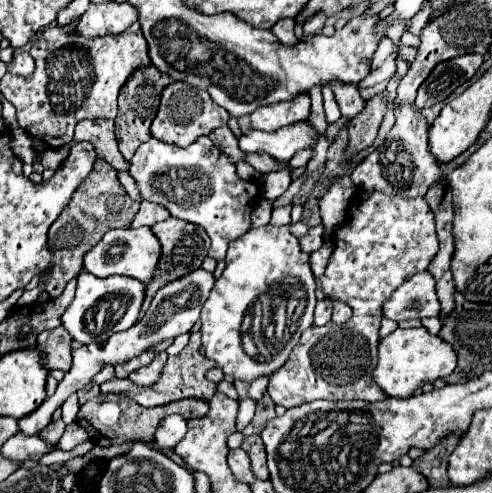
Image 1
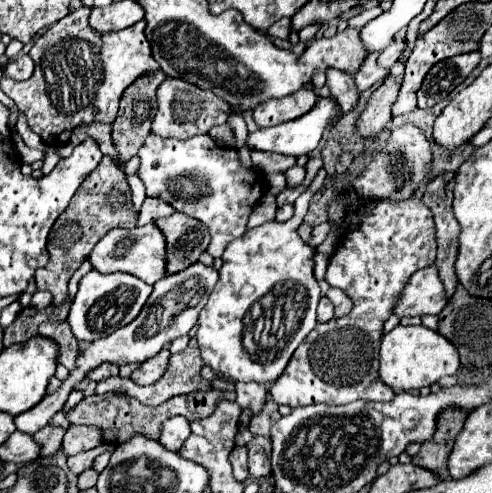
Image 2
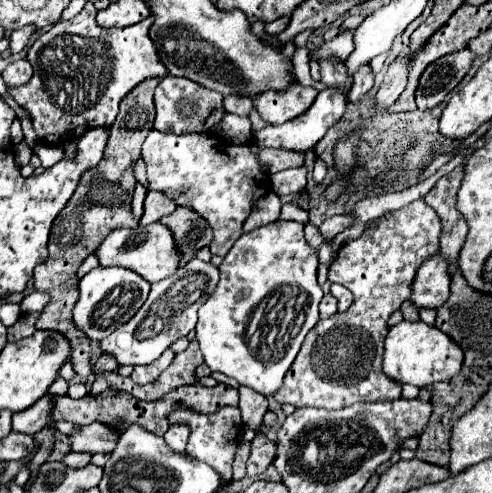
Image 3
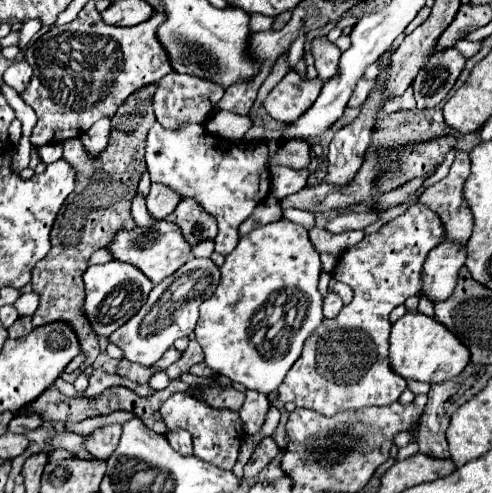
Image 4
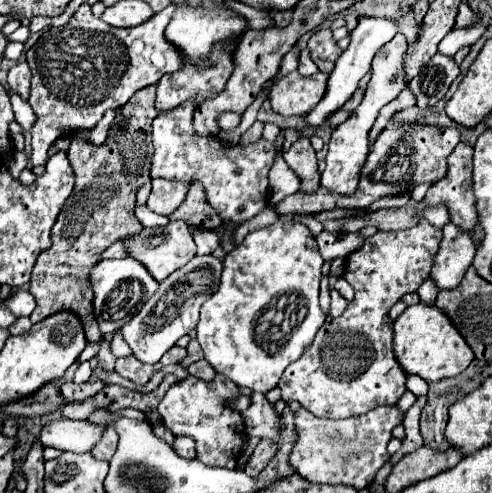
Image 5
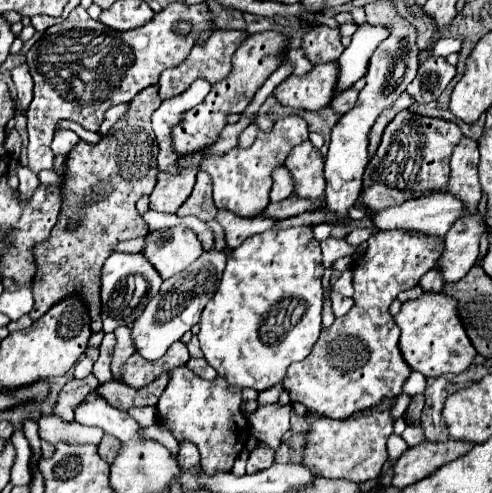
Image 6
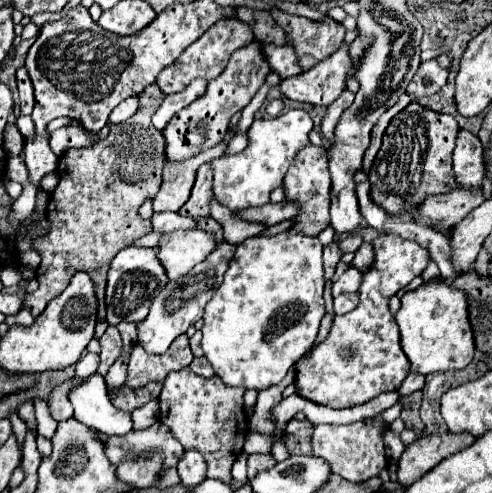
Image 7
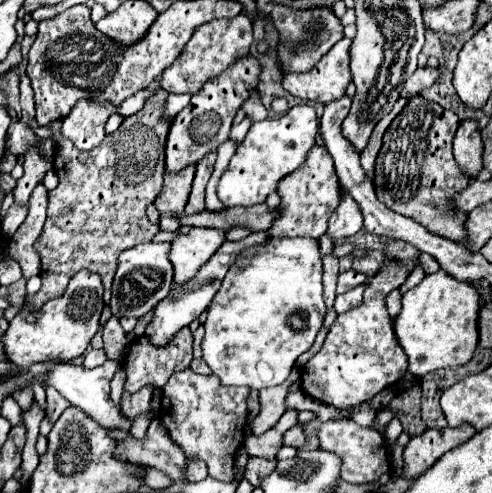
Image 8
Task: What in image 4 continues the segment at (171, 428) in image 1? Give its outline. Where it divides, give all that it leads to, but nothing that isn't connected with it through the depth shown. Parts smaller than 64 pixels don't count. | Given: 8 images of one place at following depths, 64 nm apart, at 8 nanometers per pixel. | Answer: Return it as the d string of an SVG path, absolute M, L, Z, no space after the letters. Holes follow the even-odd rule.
M176 430L176 432L166 432L166 438L170 442L170 446L180 452L182 456L190 456L192 454L192 436L186 430Z

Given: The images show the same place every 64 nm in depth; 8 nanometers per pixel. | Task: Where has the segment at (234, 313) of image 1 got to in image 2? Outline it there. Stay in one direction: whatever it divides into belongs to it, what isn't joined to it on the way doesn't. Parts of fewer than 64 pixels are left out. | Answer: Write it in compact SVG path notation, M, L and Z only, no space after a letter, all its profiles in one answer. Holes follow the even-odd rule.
M321 168L306 192L302 192L294 203L294 216L288 222L268 222L264 226L248 230L244 236L240 236L236 242L228 244L220 268L220 280L216 288L212 290L208 304L202 308L198 316L198 346L202 352L202 360L206 366L216 370L218 374L224 374L226 378L232 378L236 382L258 382L264 386L274 384L284 368L288 366L292 354L300 346L300 342L314 330L316 326L316 306L320 300L320 286L314 278L314 254L316 250L310 248L300 236L298 226L302 224L304 216L308 212L309 203L318 188L322 188L326 179L326 171ZM252 328L254 340L256 340L256 358L244 348L242 338L244 332Z

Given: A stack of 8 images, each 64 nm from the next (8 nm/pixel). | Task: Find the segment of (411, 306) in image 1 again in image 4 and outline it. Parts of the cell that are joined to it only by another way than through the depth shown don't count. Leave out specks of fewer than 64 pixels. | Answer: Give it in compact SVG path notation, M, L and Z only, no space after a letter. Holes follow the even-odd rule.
M446 234L442 242L428 254L424 264L422 292L430 300L446 300L458 282L458 272L466 262L466 244L456 244Z

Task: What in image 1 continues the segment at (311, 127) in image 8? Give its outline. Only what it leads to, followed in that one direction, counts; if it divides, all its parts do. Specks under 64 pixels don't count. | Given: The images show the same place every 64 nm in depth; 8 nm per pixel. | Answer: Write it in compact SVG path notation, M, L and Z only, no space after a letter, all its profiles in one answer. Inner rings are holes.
M200 136L186 148L150 138L132 156L130 174L138 182L144 200L162 204L172 216L198 224L208 232L212 240L208 256L214 260L224 260L228 242L248 232L250 212L262 194L260 184L242 180L230 156L220 152L208 136Z

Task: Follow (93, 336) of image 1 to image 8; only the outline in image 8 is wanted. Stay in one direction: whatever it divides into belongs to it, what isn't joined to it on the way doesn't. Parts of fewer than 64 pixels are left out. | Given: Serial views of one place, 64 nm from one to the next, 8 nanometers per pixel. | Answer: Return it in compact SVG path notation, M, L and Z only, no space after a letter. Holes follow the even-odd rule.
M148 242L134 246L126 252L122 252L118 260L118 270L114 276L112 284L112 314L122 318L124 316L134 316L140 318L144 316L156 302L160 302L164 296L168 296L170 286L174 282L174 266L168 258L172 248L172 242Z

